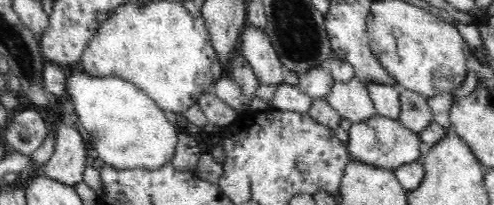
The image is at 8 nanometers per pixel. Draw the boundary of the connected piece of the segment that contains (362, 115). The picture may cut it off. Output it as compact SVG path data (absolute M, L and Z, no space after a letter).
M356 76L348 83L336 81L326 100L341 119L349 120L352 125L366 122L377 116L367 86Z

